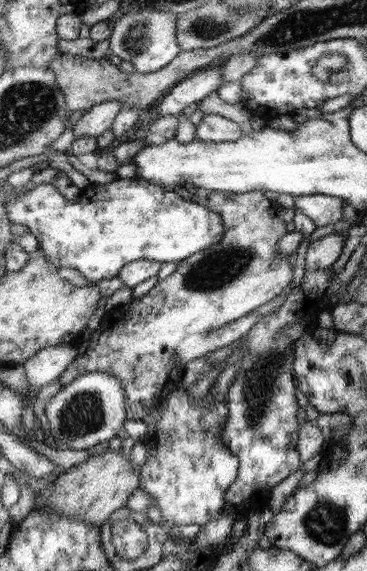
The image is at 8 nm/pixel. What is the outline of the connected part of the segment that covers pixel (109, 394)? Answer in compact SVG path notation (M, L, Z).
M85 372L56 393L45 406L44 441L55 449L91 449L117 436L128 417L124 385L107 372Z

